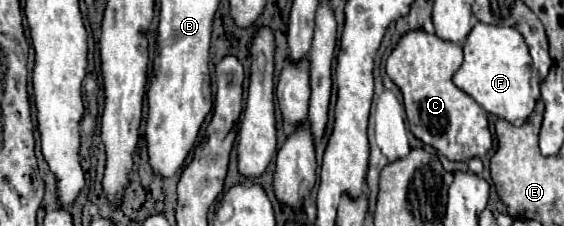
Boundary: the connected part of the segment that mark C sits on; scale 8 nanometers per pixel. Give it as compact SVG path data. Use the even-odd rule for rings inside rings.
M423 30L407 32L387 58L387 76L403 94L409 130L423 144L435 148L453 162L483 158L493 146L487 112L471 96L461 92L451 80L461 64L461 44L445 42Z

